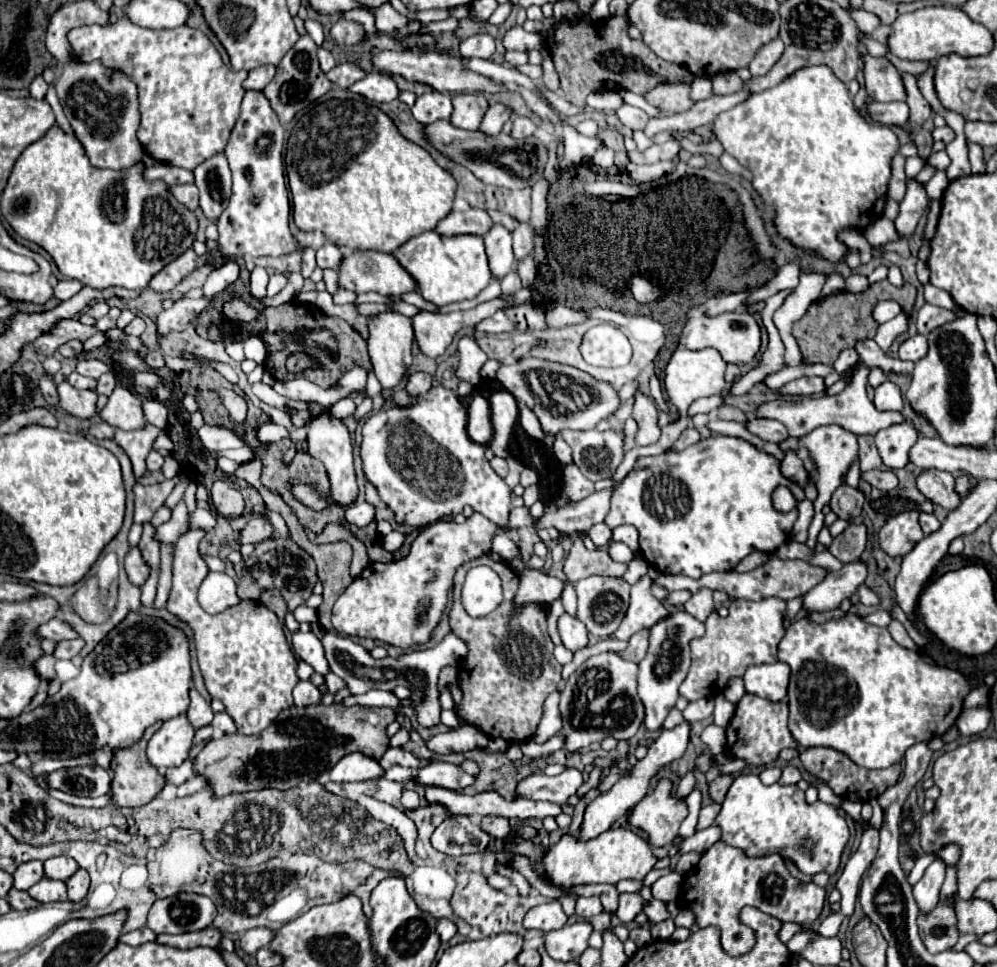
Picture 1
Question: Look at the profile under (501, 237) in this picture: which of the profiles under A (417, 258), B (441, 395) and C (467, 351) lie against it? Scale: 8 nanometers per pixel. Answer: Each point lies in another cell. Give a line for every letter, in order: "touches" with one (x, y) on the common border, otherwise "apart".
A: touches (487, 258)
B: apart
C: apart

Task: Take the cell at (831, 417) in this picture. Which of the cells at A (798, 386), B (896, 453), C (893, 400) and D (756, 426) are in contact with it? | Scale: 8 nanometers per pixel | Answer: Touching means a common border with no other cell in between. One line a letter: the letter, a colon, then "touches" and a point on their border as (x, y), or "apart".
A: touches (812, 395)
B: touches (888, 426)
C: touches (884, 410)
D: touches (776, 420)

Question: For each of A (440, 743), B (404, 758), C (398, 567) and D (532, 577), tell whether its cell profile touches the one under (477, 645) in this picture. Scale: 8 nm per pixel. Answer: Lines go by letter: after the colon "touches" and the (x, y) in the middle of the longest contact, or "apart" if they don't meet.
A: touches (478, 729)
B: apart
C: touches (460, 566)
D: touches (515, 596)

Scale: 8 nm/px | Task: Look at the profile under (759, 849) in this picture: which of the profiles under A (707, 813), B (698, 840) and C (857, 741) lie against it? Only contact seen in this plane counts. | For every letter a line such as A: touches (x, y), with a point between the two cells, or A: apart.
A: touches (716, 815)
B: touches (720, 831)
C: apart

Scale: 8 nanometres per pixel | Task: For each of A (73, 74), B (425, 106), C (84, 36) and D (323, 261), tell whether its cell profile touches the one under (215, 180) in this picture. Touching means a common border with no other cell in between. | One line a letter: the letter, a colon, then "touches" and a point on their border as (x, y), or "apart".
A: apart
B: apart
C: touches (206, 160)
D: apart

